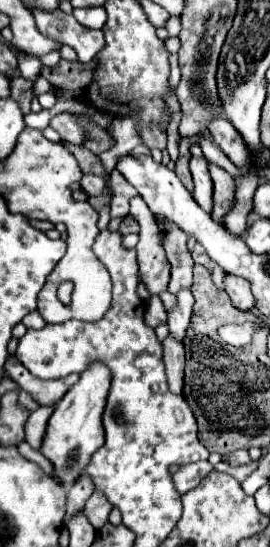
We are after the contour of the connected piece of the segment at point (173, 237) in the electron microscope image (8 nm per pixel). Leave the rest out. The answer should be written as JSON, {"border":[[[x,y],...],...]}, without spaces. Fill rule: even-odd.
{"border":[[[157,218],[157,224],[167,234],[163,246],[171,264],[169,292],[177,294],[179,290],[191,288],[193,284],[193,258],[191,252],[187,250],[187,234],[183,234],[183,230],[175,228],[175,224],[163,218]]]}

